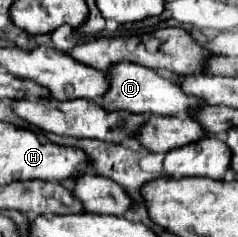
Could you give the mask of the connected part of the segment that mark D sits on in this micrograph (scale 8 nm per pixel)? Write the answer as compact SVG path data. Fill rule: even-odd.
M134 63L110 65L110 69L106 71L106 81L108 81L108 89L102 95L102 99L98 99L100 107L104 107L106 111L122 109L122 111L140 113L140 115L178 115L178 113L186 115L188 109L194 109L202 103L200 99L184 95L170 77L158 75L152 69L146 69L146 67L134 65Z

